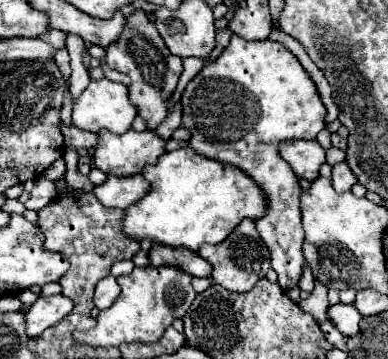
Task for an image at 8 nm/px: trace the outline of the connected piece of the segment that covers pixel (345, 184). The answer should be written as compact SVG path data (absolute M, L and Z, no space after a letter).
M344 161L332 167L332 187L336 191L350 191L354 183L356 183L356 177L352 175L352 171L348 171Z

